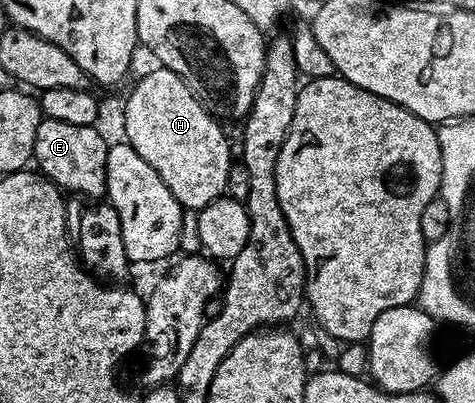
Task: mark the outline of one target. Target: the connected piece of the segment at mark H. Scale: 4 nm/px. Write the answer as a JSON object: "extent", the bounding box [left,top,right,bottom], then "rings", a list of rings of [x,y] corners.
{"extent":[123,66,231,212],"rings":[[[156,66],[135,88],[123,107],[123,131],[125,141],[153,169],[157,169],[157,177],[169,185],[169,193],[179,206],[200,212],[205,205],[220,198],[231,179],[231,147],[227,144],[227,135],[219,128],[220,120],[204,107],[203,102],[189,89],[189,85],[177,73],[168,67]]]}

